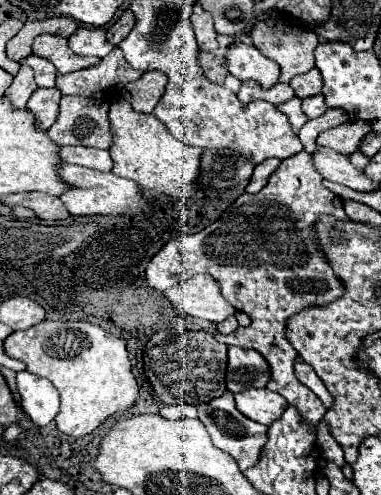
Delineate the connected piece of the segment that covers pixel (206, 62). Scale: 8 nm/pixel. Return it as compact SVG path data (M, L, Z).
M201 52L199 54L199 60L201 60L201 68L205 72L205 76L211 80L211 82L217 82L217 84L223 84L225 78L227 78L227 66L225 66L225 58L219 56L219 54L209 54L209 52Z

